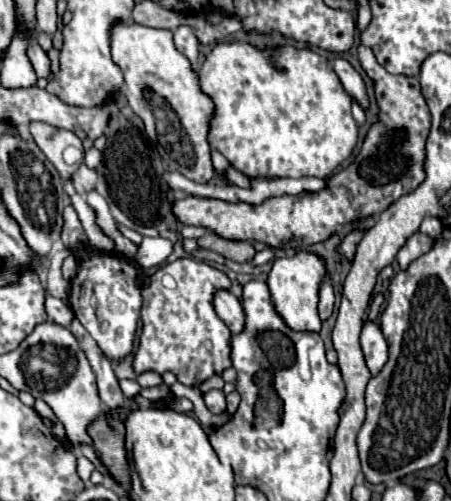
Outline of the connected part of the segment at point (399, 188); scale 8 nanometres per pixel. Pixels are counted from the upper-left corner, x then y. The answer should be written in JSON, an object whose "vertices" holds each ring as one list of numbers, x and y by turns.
{"vertices":[[359,48,357,58,375,84,379,120,367,130,363,146,355,156,355,164,329,176,327,186,319,192,267,198,261,204,233,204,215,198,187,196,173,202,175,218,181,224,203,226,225,240,257,240,271,248,297,248,325,242,337,232,337,226,353,224,355,218,379,214,401,196,415,192,425,180,425,142,431,124,419,78,389,74,379,66,371,48]]}

